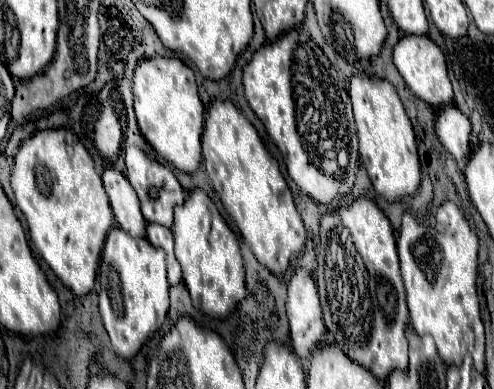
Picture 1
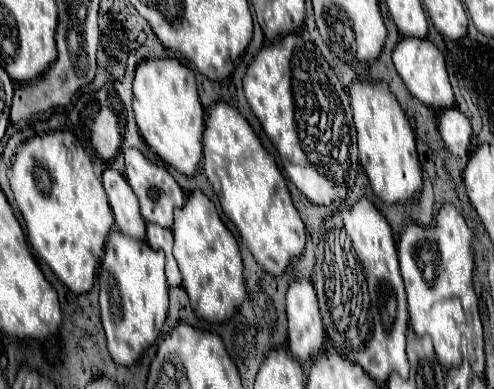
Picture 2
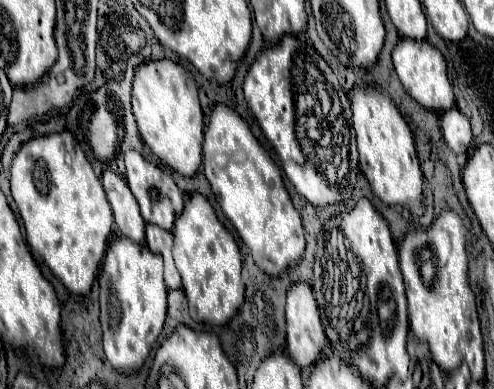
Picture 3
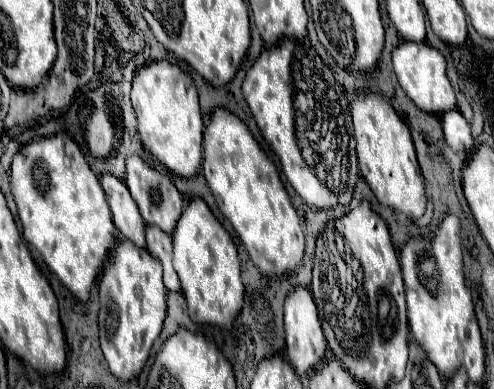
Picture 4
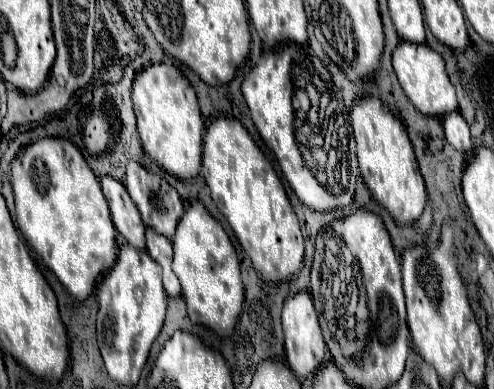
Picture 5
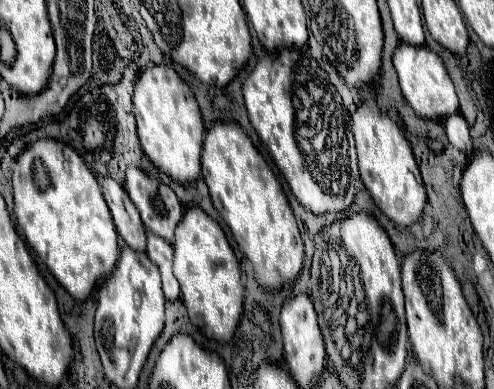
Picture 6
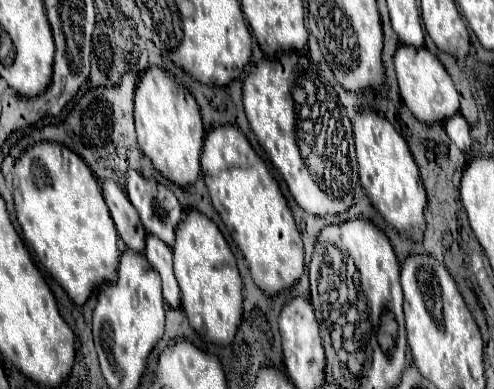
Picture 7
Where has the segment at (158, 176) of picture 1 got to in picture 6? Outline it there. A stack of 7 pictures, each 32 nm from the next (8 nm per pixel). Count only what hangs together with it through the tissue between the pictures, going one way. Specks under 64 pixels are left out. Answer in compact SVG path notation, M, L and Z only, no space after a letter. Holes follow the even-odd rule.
M134 164L126 168L124 188L136 204L144 226L172 242L176 224L184 214L184 208L174 190L158 178L150 178L142 168Z

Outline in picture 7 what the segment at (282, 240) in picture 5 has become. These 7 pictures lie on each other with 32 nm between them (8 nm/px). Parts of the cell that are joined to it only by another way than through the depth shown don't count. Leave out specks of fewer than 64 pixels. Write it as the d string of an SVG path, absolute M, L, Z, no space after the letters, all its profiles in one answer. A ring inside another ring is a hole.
M222 124L208 132L204 148L202 148L202 162L204 162L202 174L204 174L206 186L210 190L210 196L212 196L212 204L218 210L222 222L228 226L234 242L242 250L244 258L248 260L254 282L270 296L278 294L282 288L294 286L296 280L302 276L304 248L302 248L298 226L288 208L288 202L286 202L284 194L280 192L280 186L278 186L276 178L272 176L272 172L268 170L266 162L254 152L248 138L234 124Z

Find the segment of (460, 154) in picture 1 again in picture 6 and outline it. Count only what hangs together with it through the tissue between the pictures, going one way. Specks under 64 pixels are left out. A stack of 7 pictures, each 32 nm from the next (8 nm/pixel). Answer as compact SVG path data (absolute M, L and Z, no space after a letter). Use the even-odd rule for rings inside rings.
M452 114L444 118L444 130L452 146L456 146L462 152L472 152L472 138L466 120L460 114Z

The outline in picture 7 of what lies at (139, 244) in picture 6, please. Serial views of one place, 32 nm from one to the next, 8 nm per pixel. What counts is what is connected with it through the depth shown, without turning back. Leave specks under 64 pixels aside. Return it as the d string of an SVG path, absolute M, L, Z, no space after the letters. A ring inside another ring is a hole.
M104 180L102 190L104 190L102 192L104 200L106 200L108 208L110 208L112 220L116 224L118 236L124 240L124 244L130 250L144 252L144 248L146 248L146 230L140 224L138 212L132 208L132 202L128 200L126 192L114 180Z

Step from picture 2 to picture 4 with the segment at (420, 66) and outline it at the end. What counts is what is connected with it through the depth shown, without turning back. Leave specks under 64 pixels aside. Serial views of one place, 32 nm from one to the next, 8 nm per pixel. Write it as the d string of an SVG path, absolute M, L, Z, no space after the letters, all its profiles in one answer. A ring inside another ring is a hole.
M402 40L392 52L392 62L394 62L394 72L398 76L400 86L420 110L430 112L430 114L444 114L456 108L456 96L446 76L446 60L436 48L432 48L426 42Z

